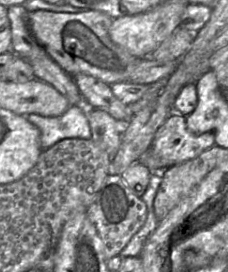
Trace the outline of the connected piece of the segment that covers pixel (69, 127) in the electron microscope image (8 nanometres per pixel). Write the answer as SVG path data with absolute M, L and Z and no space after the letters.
M86 103L85 106L73 105L56 117L37 114L24 115L24 117L40 130L41 147L45 150L67 138L91 139L91 129L87 118L88 107Z

